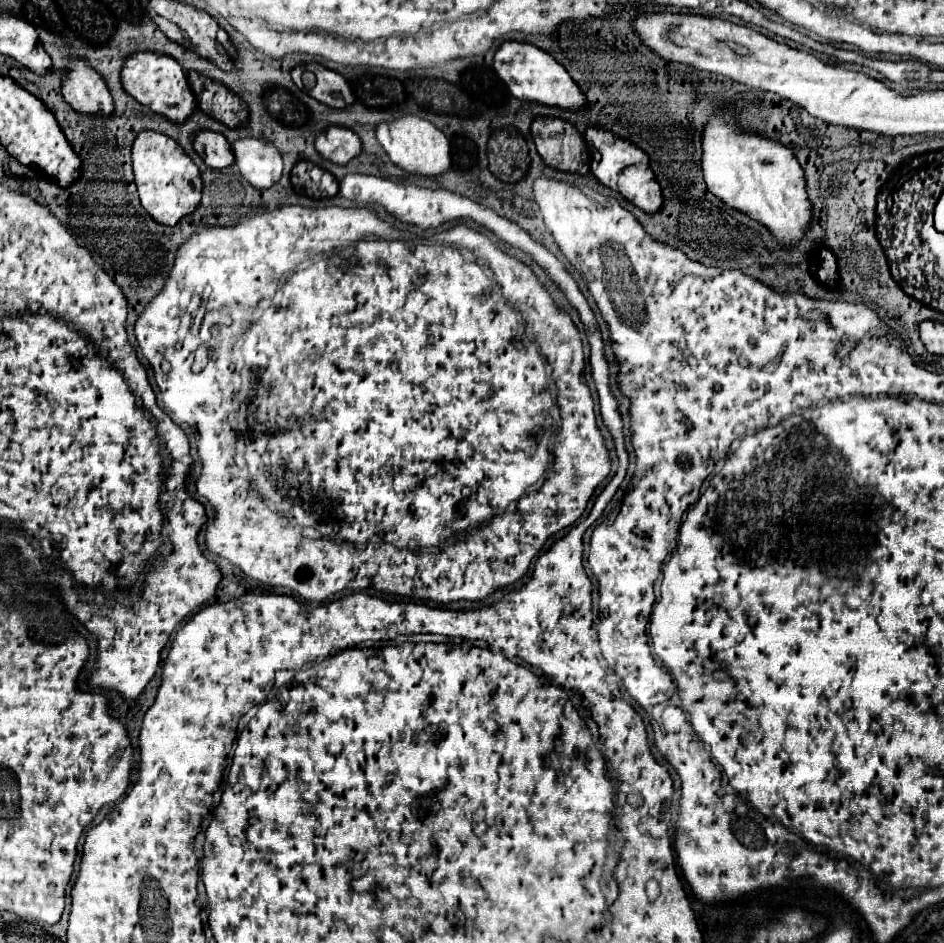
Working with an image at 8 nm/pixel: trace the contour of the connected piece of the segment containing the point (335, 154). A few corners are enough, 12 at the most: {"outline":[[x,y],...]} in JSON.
{"outline":[[330,126],[316,138],[328,162],[346,166],[362,154],[352,130]]}

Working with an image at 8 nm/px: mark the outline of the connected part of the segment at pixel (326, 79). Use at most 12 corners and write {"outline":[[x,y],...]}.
{"outline":[[320,64],[308,70],[316,76],[316,86],[306,88],[302,72],[292,70],[294,84],[330,108],[354,104],[350,84]]}

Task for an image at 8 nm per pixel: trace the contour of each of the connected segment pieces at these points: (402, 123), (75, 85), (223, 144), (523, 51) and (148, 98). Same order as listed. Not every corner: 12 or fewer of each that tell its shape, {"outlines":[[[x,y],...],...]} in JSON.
{"outlines":[[[404,116],[376,128],[390,160],[436,178],[452,164],[448,138]],[[70,58],[62,96],[80,114],[114,114],[106,82]],[[198,132],[194,148],[214,170],[234,164],[228,140],[216,132]],[[504,42],[494,70],[518,100],[570,112],[586,94],[550,54]],[[166,54],[124,62],[128,94],[176,124],[198,106],[188,76]]]}

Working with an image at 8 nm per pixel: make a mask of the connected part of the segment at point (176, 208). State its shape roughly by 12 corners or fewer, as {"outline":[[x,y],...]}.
{"outline":[[166,134],[132,146],[144,210],[164,226],[202,198],[192,158]]}

